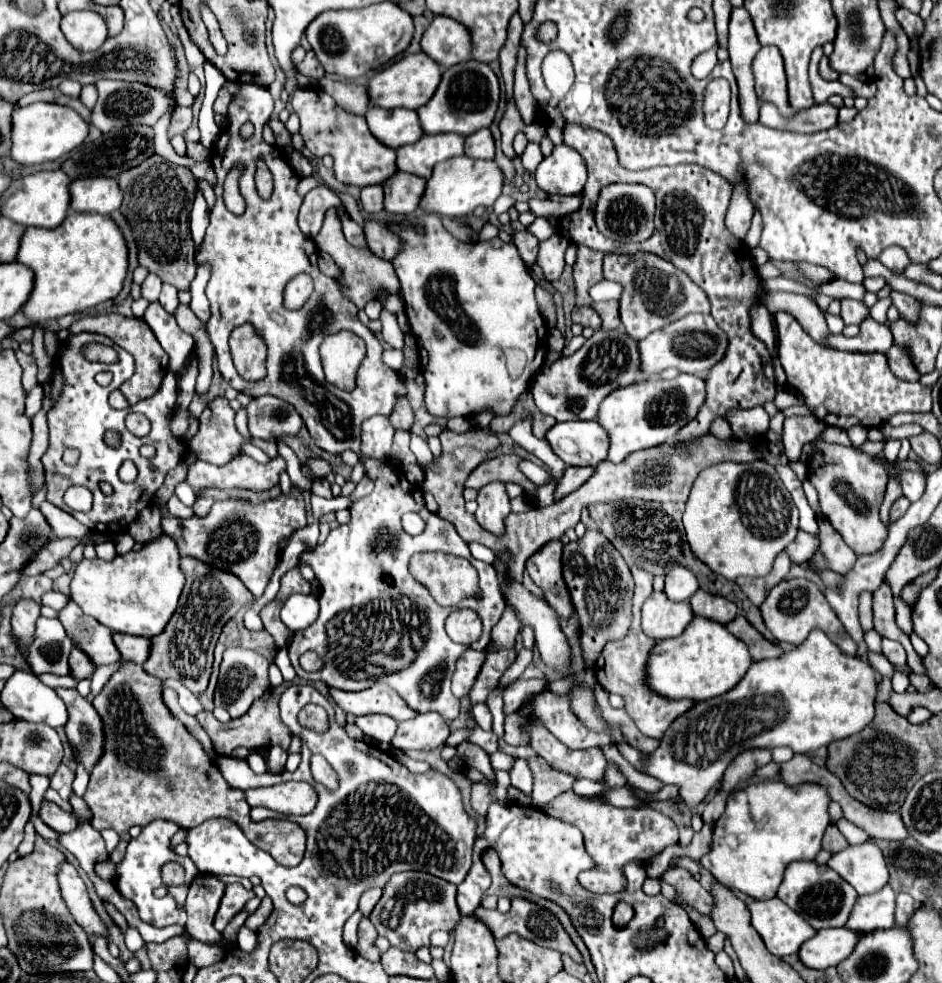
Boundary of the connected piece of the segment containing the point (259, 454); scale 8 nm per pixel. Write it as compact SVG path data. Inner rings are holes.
M244 443L241 447L241 451L259 463L268 463L270 461L270 458L261 449L251 443Z

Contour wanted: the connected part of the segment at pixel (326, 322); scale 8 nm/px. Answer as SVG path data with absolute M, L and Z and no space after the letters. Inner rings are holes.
M242 85L240 93L232 97L232 103L228 107L230 125L220 133L212 149L212 165L218 177L218 187L214 189L214 193L218 201L210 211L210 225L200 249L196 251L196 263L210 267L206 297L210 299L212 317L208 319L206 329L218 357L220 373L236 391L246 391L246 395L250 397L268 393L284 399L300 413L316 445L328 453L338 455L348 449L348 415L362 411L368 419L372 415L384 415L384 411L392 411L396 397L406 393L406 385L396 371L388 373L392 369L382 363L384 349L380 341L366 325L358 321L358 307L354 307L354 303L346 299L342 283L338 283L338 279L326 277L318 269L318 249L314 241L308 239L298 227L298 209L302 197L296 193L296 185L300 177L292 171L278 147L262 141L262 127L270 119L272 109L274 99L268 89L258 85ZM246 121L254 125L254 135L248 139L240 135L240 127ZM258 159L264 159L268 169L274 173L274 193L268 201L264 201L254 187L254 171ZM236 161L244 163L240 195L246 201L246 211L242 215L230 213L222 197L224 179L232 163ZM300 273L308 273L312 277L314 291L300 309L290 311L284 307L284 287ZM242 323L252 323L266 337L268 375L262 381L244 381L232 363L228 335ZM342 329L348 329L366 341L366 359L362 361L362 367L358 371L356 389L350 393L334 389L334 385L326 383L318 355L322 339Z

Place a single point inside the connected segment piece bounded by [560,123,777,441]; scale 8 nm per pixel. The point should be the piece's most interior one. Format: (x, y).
(690, 228)

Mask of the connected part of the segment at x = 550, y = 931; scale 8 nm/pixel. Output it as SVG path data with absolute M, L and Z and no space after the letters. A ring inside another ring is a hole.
M514 899L514 901L512 901L512 907L510 907L510 911L508 911L506 915L500 915L498 911L486 911L486 909L478 907L478 911L474 911L474 917L476 917L478 921L482 921L484 925L488 925L488 929L490 929L492 935L494 935L494 939L502 939L502 937L506 937L506 935L510 935L510 933L518 933L518 935L524 937L524 939L530 939L530 941L534 941L534 943L538 943L538 945L542 945L542 947L548 947L548 949L556 949L556 951L560 951L560 953L566 953L566 955L570 955L576 963L582 963L582 957L580 957L578 949L574 947L572 939L570 939L568 933L562 929L562 925L558 923L558 919L556 919L554 915L550 915L544 907L538 907L538 905L530 903L530 901Z

